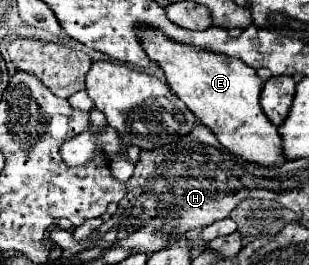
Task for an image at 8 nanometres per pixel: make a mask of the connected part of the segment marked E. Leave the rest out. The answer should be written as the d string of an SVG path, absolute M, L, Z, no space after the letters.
M152 30L142 34L142 46L150 60L160 64L174 94L204 126L208 126L216 134L218 142L224 148L258 166L276 168L288 162L282 152L282 136L278 134L278 128L268 122L260 106L262 80L258 78L254 68L238 62L236 58L218 58L218 54L206 54L206 50L178 46L178 42L170 42L168 38L162 38L162 34L154 34Z

